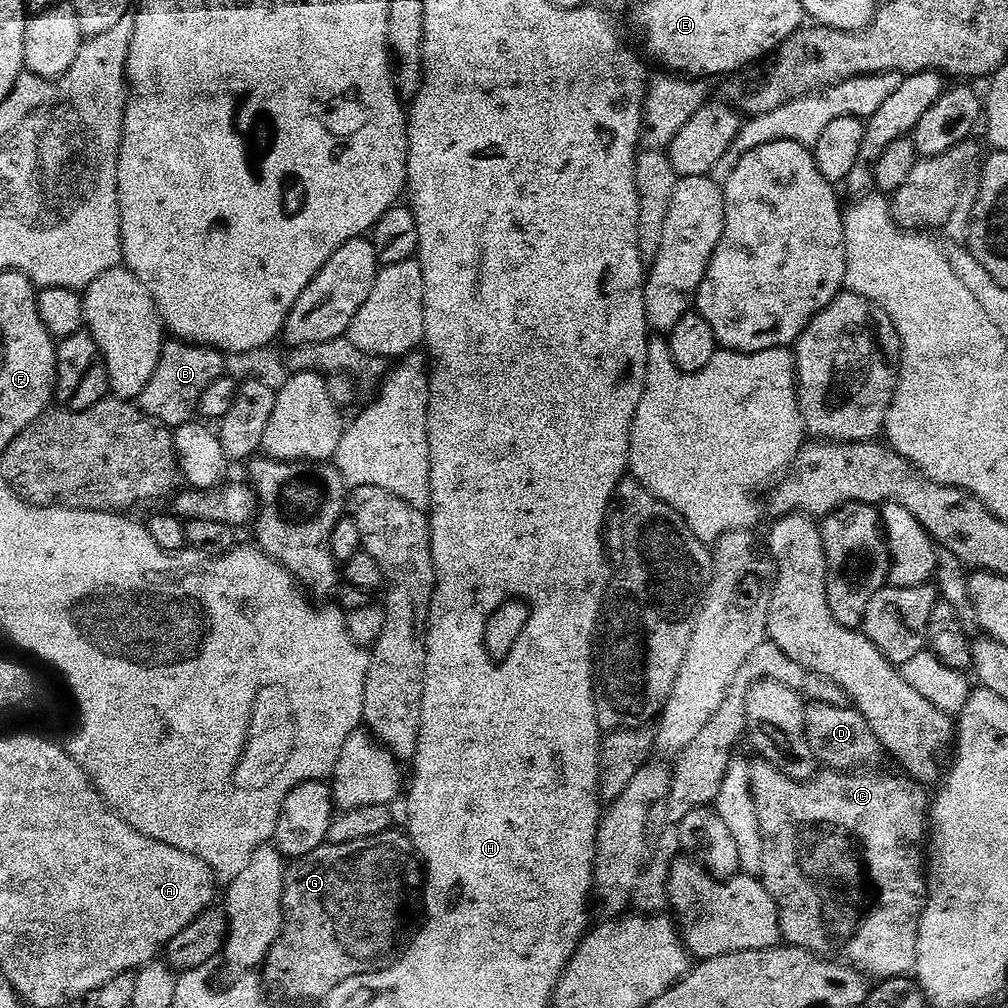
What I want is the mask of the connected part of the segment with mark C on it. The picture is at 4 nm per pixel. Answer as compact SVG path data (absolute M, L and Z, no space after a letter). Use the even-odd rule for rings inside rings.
M759 758L749 763L748 769L750 790L754 794L754 806L758 810L758 826L762 830L764 839L762 879L780 912L781 937L793 948L804 948L825 958L843 958L851 967L869 977L876 976L877 981L889 980L895 976L908 976L916 966L920 919L924 916L924 906L930 891L926 879L926 821L930 816L929 789L907 775L895 776L892 772L872 772L876 770L854 772L824 770L813 776L810 782L805 782L782 774L782 770Z

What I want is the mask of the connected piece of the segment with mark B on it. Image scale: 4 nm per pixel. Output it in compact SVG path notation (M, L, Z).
M172 338L165 343L154 370L154 378L146 382L146 390L138 398L140 408L150 418L162 422L173 430L183 424L191 424L197 419L202 402L202 394L210 382L218 382L226 374L225 353L219 348L209 348L207 344L190 344L187 340Z

